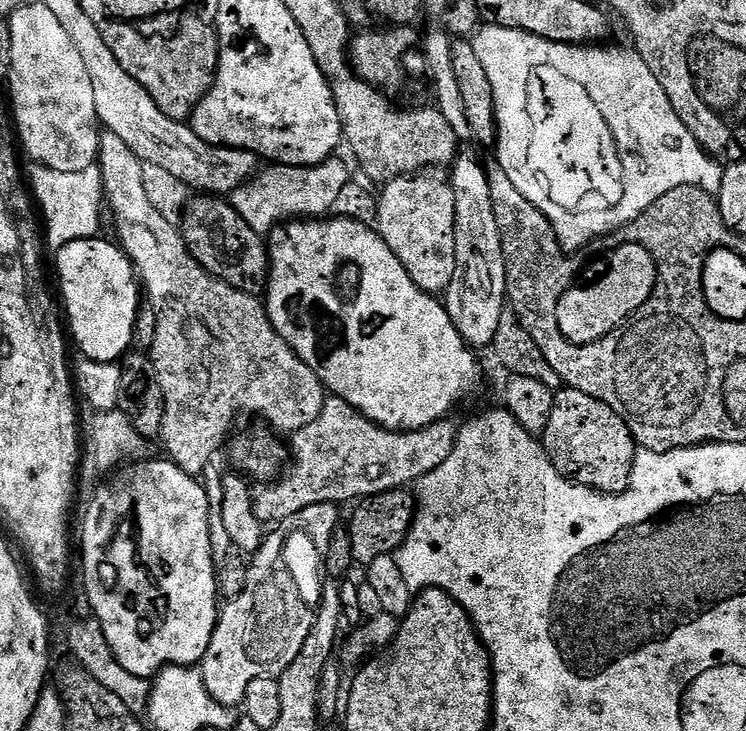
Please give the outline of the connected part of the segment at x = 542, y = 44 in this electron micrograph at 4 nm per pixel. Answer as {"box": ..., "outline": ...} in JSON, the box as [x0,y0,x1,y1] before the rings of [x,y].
{"box":[471,25,724,216],"outline":[[[485,25],[471,39],[476,56],[484,70],[490,68],[492,76],[524,72],[524,68],[538,70],[538,76],[560,76],[568,78],[579,90],[586,90],[594,104],[597,115],[605,120],[605,127],[610,129],[614,138],[614,146],[618,150],[618,158],[622,162],[624,175],[624,192],[616,194],[617,200],[607,203],[598,210],[600,216],[628,216],[628,196],[640,196],[640,208],[644,211],[654,206],[663,195],[670,194],[678,187],[700,187],[702,190],[719,193],[720,183],[724,180],[724,168],[714,162],[700,143],[694,138],[692,128],[686,126],[685,117],[679,116],[658,78],[650,70],[650,66],[642,59],[639,52],[624,48],[604,48],[608,46],[581,46],[578,44],[555,44],[546,38],[538,38],[529,32],[519,32],[513,28]]]}

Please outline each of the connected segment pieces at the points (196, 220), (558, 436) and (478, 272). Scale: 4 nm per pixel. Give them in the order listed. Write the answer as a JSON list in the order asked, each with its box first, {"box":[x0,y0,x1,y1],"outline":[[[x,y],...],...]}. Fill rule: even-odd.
[{"box":[180,194,268,295],"outline":[[[207,194],[195,198],[187,205],[187,218],[180,224],[187,251],[216,280],[248,295],[261,295],[268,277],[268,252],[264,250],[263,237],[248,228],[235,207],[225,199]]]},{"box":[542,386,638,494],"outline":[[[564,386],[555,393],[555,404],[542,432],[542,443],[552,457],[553,466],[585,488],[619,494],[633,483],[638,445],[628,423],[613,408],[598,398],[590,398],[590,394],[582,394],[582,390]]]},{"box":[444,153,507,350],"outline":[[[461,153],[451,165],[450,183],[455,192],[455,266],[452,287],[444,305],[455,328],[470,348],[481,350],[493,342],[507,305],[507,274],[500,232],[491,196],[490,176],[479,160]]]}]

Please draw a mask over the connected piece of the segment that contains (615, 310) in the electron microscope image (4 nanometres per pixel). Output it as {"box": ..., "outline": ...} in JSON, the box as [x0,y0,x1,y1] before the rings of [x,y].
{"box":[556,245,660,345],"outline":[[[622,245],[613,249],[608,260],[594,263],[589,272],[588,284],[583,288],[569,287],[563,296],[559,297],[560,310],[556,314],[560,322],[560,330],[567,343],[586,345],[611,335],[623,327],[634,315],[637,315],[652,299],[660,279],[660,269],[655,257],[640,245]]]}

